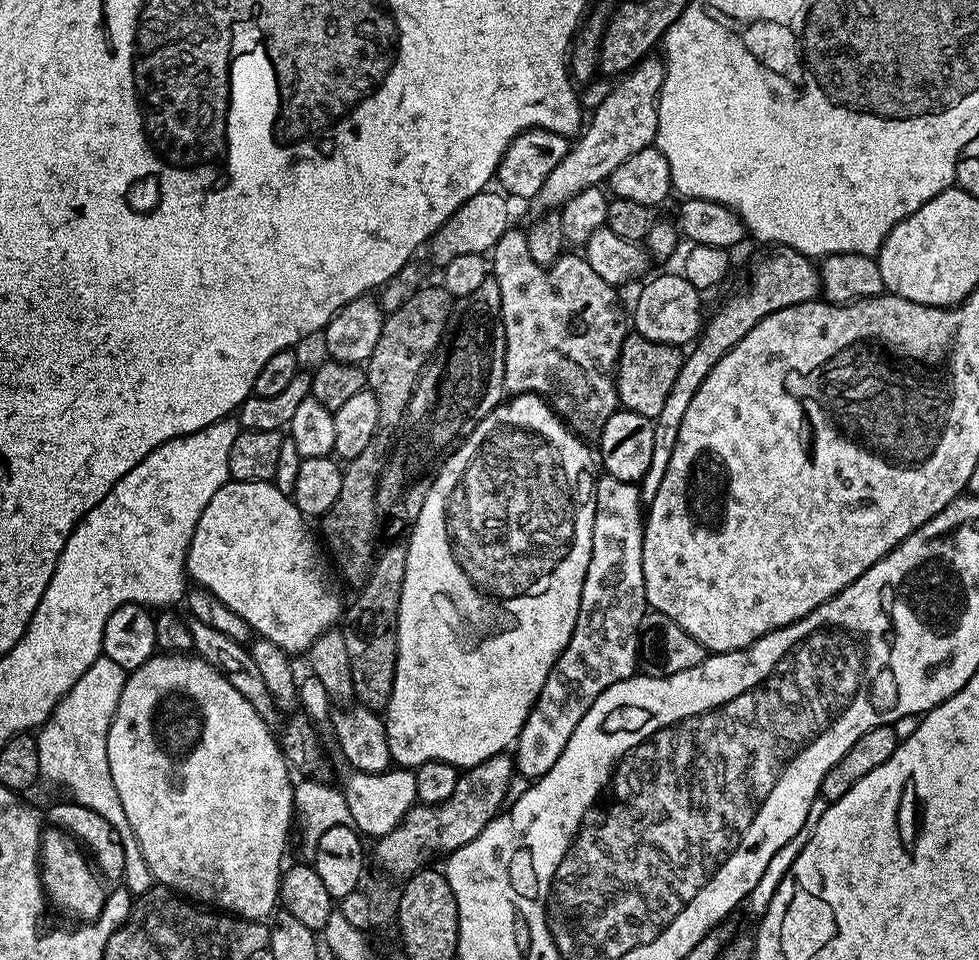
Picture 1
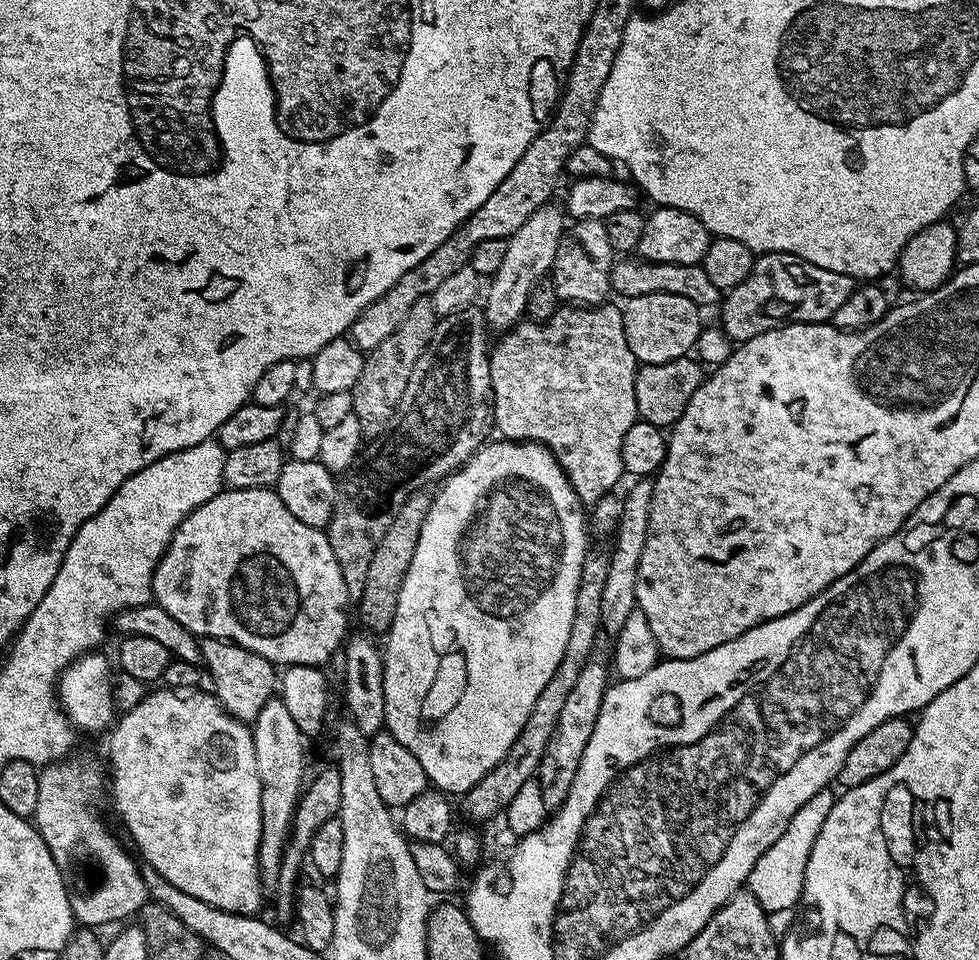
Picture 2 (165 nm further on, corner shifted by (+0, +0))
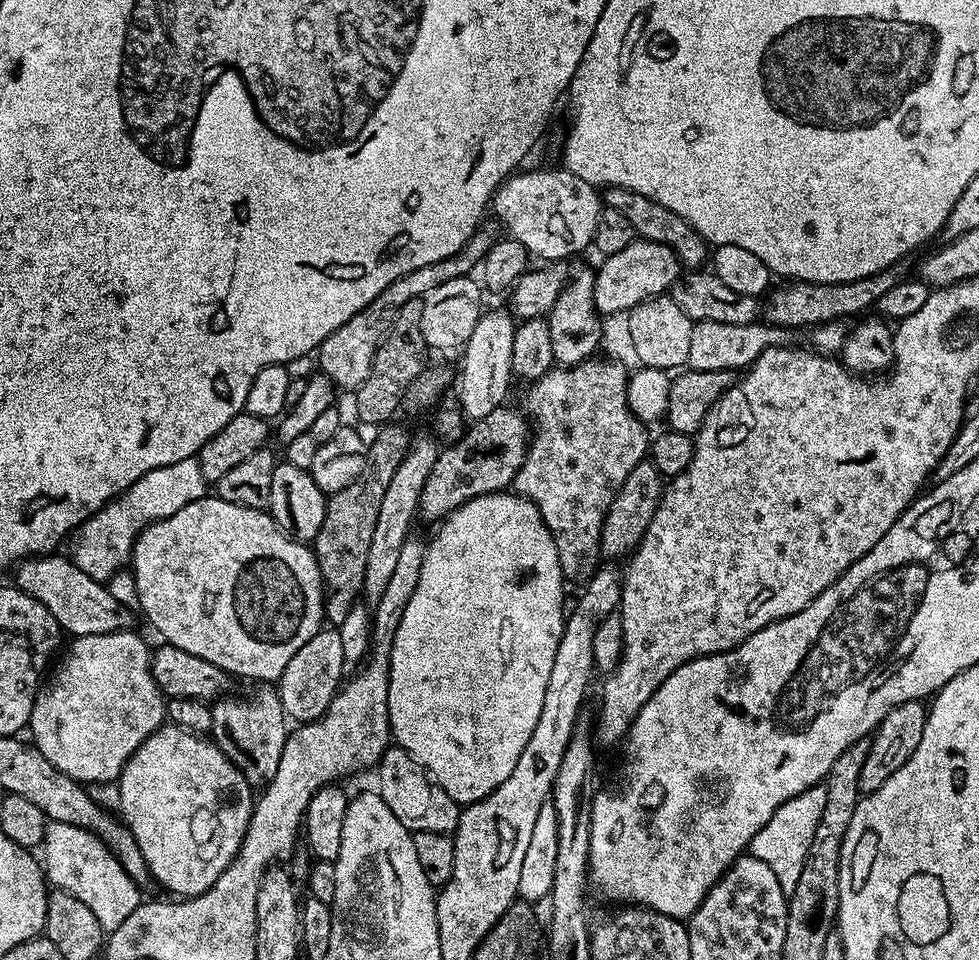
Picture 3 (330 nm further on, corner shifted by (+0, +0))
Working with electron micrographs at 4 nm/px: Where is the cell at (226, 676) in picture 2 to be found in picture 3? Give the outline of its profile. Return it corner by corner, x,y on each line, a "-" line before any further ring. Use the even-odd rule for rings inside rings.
275,687
253,688
256,689
241,700
228,694
211,705
210,739
222,750
222,754
226,754
226,758
230,758
230,762
234,762
234,766
248,780
249,785
263,786
270,783
278,770
278,761
282,759
282,746
286,746
290,724
284,715
280,693

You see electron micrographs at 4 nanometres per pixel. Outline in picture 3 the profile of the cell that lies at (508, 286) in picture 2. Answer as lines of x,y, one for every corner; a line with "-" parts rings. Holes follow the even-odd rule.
485,311
481,314
462,349
464,357
460,360
460,372
458,368
458,384
460,380
458,407
469,421
486,418
490,410
501,407
507,401
504,399
508,396
508,387
514,384
512,355
517,321
507,311
505,312

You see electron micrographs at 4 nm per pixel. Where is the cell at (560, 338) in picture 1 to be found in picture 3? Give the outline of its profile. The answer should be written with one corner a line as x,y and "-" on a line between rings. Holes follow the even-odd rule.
593,358
591,360
584,360
581,364
553,367
552,371
547,372
545,376
531,381
525,387
528,389
524,392
524,405
522,405
522,411
530,421
531,436
528,442
528,453
524,459
524,464
512,480
511,487
514,489
515,495
524,496
527,500
532,500
534,506
538,506
538,510
542,514
546,526
552,531
554,546
558,546
558,558
562,566
562,574
564,575
565,581
568,582
572,582
572,580
587,582
596,573
596,569
601,567
600,539
602,538
602,522
606,518
606,510
610,510
610,502
614,498
614,494
618,494
622,482
626,482
626,477
630,475
630,470
634,470
634,466
638,466
638,462
642,462
650,452
650,432
647,432
649,429
632,412
628,405
627,388
630,377
629,369
626,370
620,364
611,364
608,360
600,359

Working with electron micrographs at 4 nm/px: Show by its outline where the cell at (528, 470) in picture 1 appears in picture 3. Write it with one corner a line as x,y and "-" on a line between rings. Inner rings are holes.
511,491
491,492
489,496
479,496
456,508
439,525
436,537
427,541
424,549
422,570
418,574
418,587
410,594
402,622
398,622
398,634
394,634
394,646
390,650
390,682
388,683
388,721
392,727
391,739
399,747
406,749
420,763
421,768
439,784
457,804
467,806
486,798
510,774
514,774
514,762
518,762
534,725
538,723
538,713
542,711
542,701
546,694
546,682
554,667
554,654
558,654
558,642
566,619
564,608
564,587
566,581
558,558
558,546
554,546
552,531
546,526
538,506
524,496

